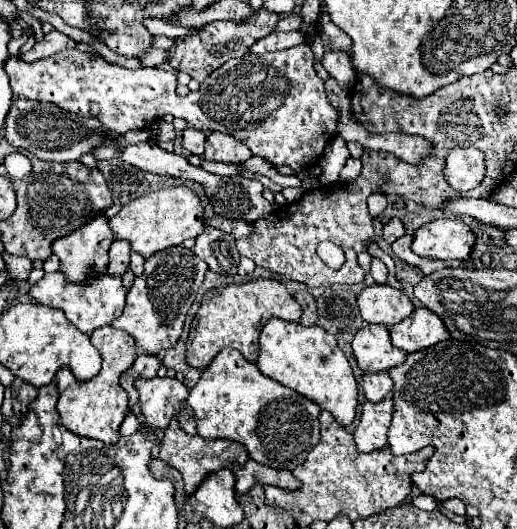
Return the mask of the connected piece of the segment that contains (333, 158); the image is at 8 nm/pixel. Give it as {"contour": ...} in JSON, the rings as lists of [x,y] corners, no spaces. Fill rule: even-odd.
{"contour":[[[340,136],[332,138],[328,142],[324,154],[318,158],[318,164],[324,170],[324,174],[320,178],[321,185],[330,186],[338,183],[340,170],[344,168],[344,164],[346,164],[348,158],[350,158],[350,154],[348,154],[346,142]]]}

